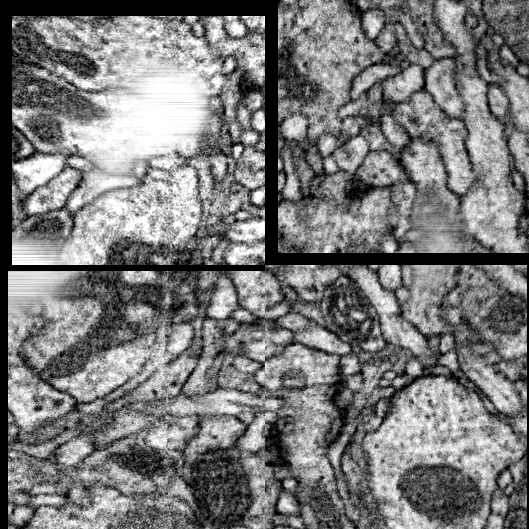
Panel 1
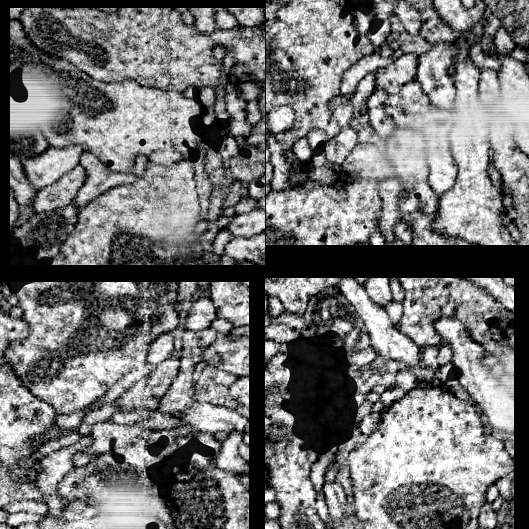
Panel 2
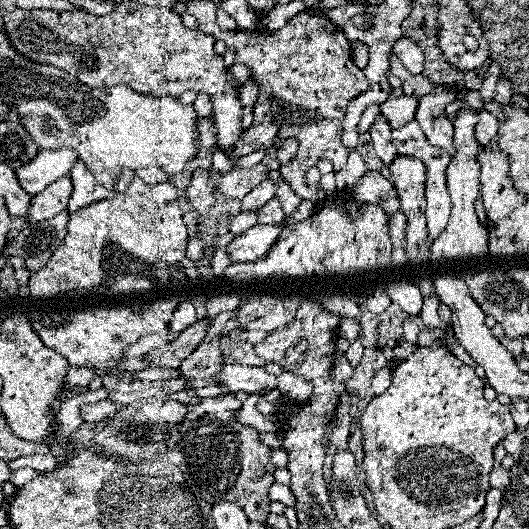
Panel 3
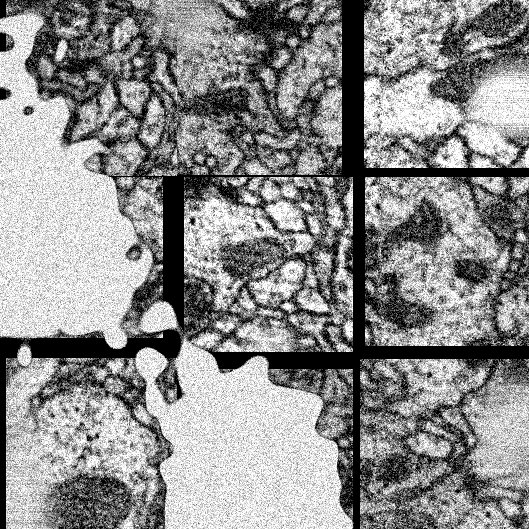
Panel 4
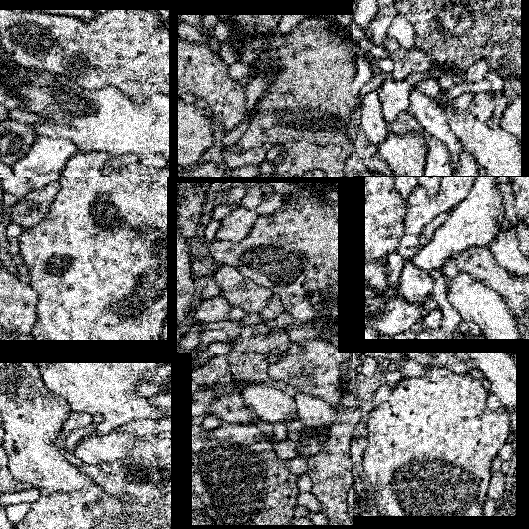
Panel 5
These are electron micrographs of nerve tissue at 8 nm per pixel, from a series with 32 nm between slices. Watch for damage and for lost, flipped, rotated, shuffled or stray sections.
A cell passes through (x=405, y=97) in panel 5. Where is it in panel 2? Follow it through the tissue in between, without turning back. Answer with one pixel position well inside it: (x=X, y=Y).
(x=392, y=77)

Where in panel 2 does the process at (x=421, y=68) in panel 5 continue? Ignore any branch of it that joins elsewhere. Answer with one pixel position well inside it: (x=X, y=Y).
(x=416, y=45)

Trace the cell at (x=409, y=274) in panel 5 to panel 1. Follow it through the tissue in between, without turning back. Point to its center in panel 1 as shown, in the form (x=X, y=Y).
(x=390, y=273)

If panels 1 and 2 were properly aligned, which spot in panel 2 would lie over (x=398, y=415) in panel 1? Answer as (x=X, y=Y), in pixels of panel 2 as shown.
(x=385, y=432)

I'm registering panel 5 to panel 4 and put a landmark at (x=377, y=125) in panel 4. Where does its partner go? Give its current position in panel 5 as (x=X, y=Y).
(x=154, y=143)

